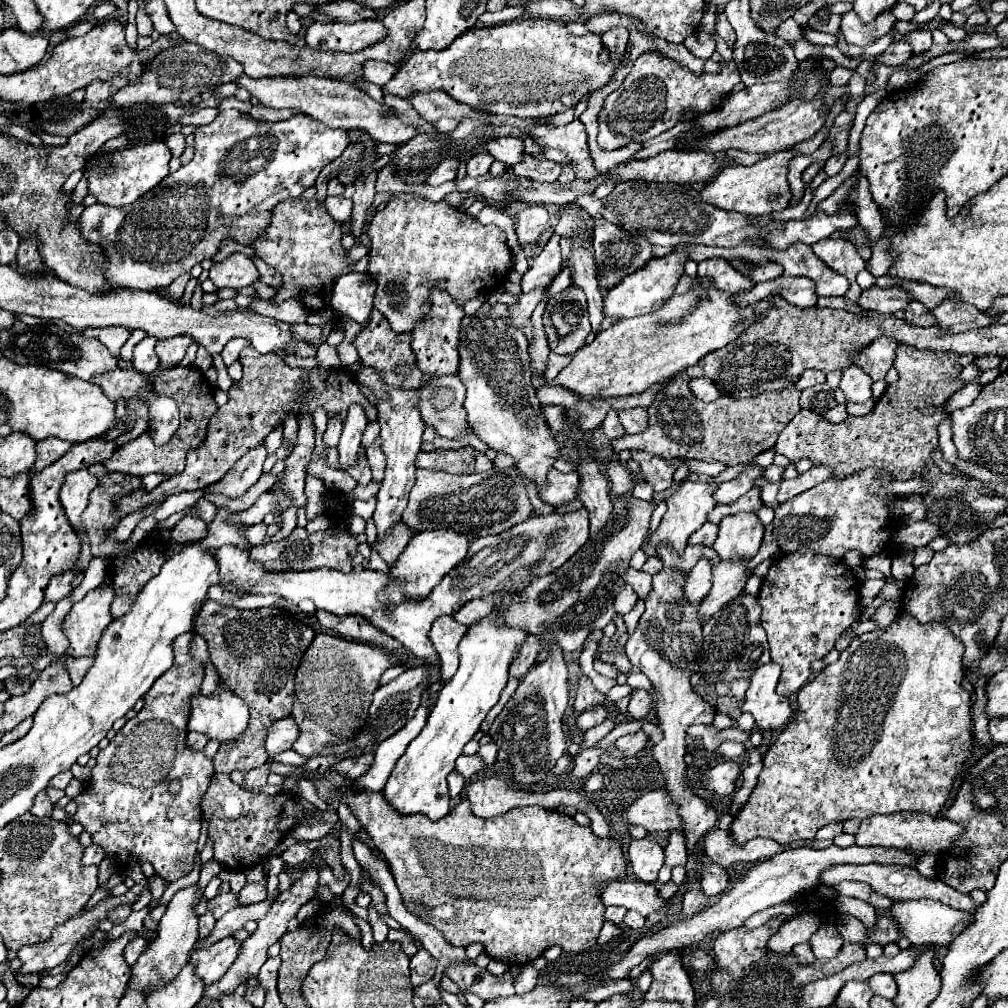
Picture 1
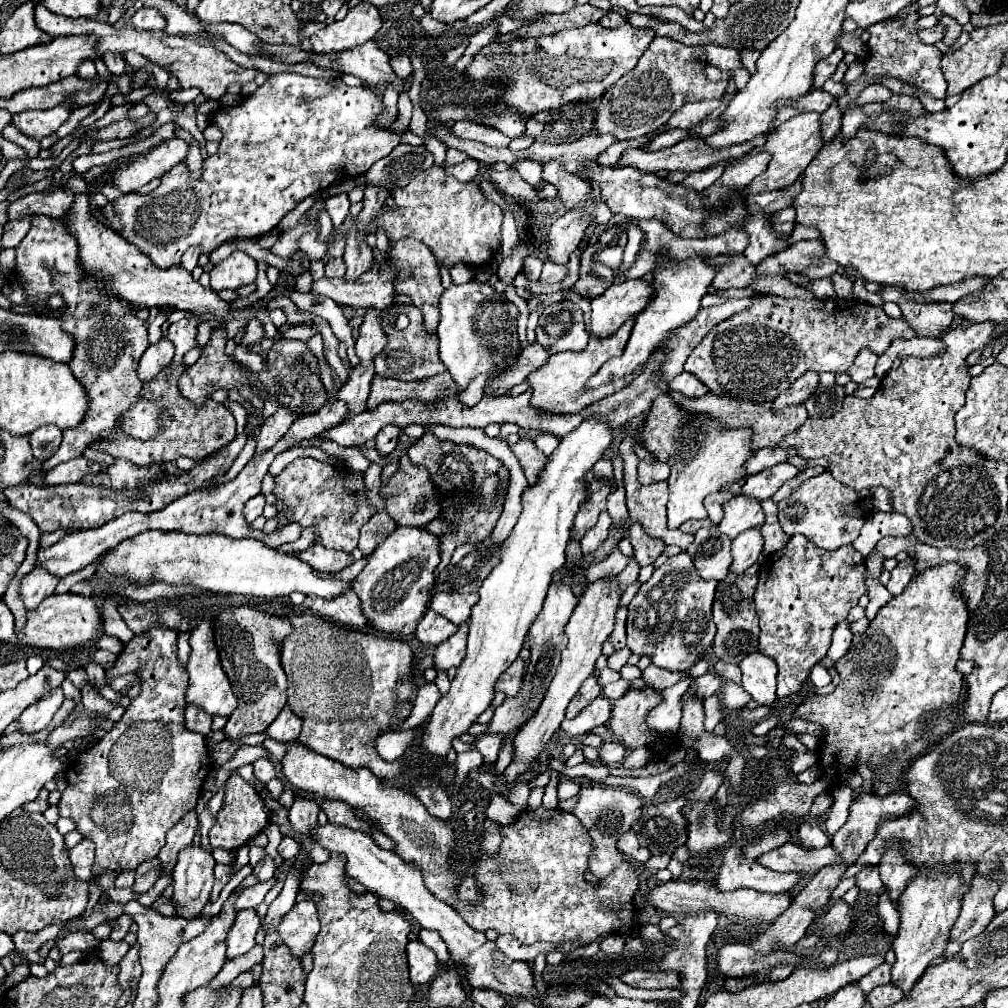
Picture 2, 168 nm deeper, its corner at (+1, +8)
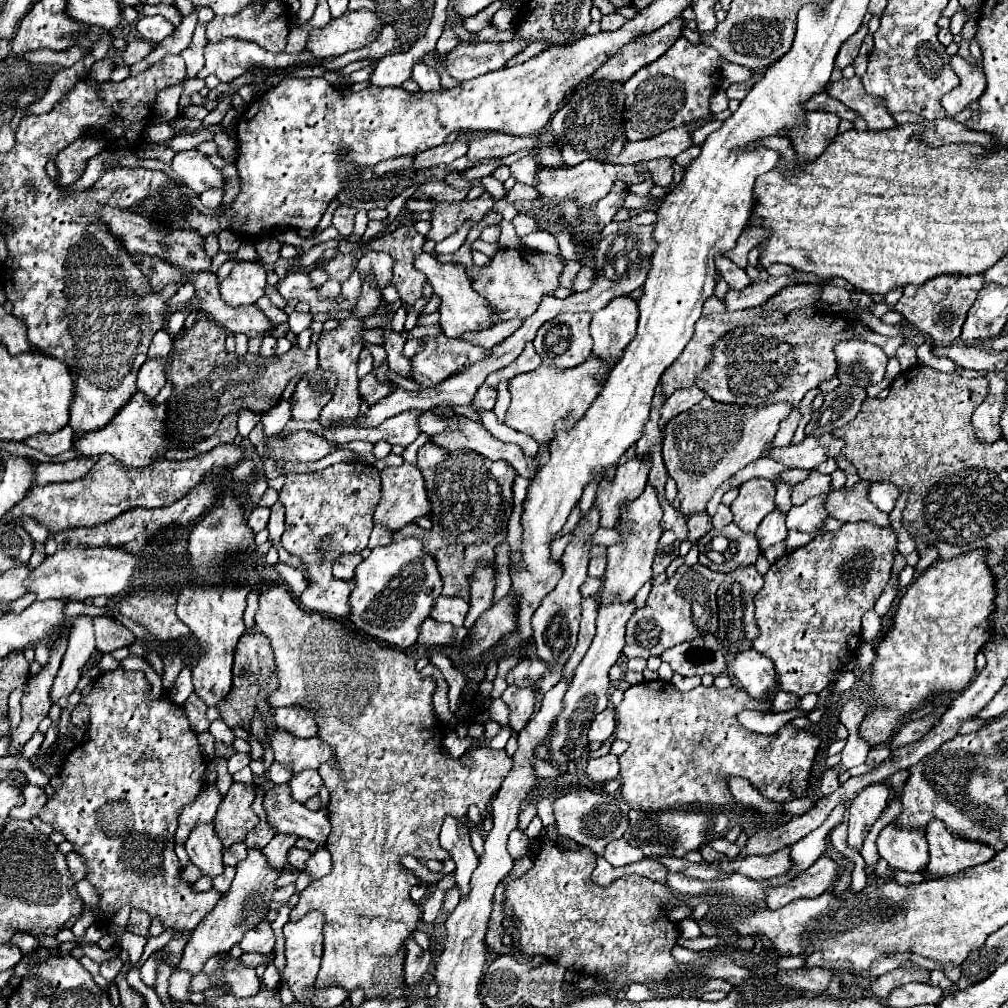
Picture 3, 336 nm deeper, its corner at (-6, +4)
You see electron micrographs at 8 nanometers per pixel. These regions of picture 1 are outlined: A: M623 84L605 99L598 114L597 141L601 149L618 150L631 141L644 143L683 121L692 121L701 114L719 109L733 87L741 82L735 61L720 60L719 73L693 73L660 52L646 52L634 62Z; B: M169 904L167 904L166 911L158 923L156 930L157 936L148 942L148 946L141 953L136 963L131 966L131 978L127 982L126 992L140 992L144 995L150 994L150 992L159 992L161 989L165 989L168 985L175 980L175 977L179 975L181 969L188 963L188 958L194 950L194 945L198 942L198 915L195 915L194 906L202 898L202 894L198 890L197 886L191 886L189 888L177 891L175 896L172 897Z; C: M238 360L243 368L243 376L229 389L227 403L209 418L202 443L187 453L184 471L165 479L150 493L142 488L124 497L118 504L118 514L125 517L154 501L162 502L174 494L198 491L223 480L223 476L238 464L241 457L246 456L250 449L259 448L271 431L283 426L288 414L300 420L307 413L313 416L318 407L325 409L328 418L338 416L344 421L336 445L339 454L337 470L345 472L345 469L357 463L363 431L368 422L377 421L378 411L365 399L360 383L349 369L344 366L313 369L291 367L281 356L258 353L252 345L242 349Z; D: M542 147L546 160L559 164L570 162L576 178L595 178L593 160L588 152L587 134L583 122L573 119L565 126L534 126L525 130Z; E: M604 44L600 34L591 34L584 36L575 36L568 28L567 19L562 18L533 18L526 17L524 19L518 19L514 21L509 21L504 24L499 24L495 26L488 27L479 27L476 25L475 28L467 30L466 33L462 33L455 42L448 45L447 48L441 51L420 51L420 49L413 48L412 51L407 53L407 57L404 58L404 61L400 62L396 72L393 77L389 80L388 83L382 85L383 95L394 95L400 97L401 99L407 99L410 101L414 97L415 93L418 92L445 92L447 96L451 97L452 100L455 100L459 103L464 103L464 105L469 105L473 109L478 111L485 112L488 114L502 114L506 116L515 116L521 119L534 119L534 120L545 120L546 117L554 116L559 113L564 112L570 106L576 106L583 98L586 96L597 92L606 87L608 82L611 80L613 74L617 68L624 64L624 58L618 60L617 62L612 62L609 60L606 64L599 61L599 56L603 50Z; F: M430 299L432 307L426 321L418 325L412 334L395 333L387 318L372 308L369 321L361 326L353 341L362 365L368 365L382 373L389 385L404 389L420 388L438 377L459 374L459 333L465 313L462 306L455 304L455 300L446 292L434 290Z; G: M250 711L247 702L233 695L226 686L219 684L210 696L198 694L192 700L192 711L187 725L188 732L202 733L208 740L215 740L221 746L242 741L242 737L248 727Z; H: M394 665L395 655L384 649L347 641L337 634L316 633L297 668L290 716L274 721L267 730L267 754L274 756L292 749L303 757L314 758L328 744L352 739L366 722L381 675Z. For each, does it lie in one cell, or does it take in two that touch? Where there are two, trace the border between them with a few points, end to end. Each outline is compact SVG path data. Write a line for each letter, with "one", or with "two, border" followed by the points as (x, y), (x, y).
A: one
B: one
C: two, border (345, 421), (347, 410), (353, 403), (356, 403), (363, 410), (363, 414), (368, 421)
D: one
E: one
F: two, border (412, 334), (410, 347), (415, 357), (416, 366), (425, 376), (421, 382), (422, 385)
G: one
H: two, border (290, 716), (298, 729), (298, 734), (291, 746), (292, 748)

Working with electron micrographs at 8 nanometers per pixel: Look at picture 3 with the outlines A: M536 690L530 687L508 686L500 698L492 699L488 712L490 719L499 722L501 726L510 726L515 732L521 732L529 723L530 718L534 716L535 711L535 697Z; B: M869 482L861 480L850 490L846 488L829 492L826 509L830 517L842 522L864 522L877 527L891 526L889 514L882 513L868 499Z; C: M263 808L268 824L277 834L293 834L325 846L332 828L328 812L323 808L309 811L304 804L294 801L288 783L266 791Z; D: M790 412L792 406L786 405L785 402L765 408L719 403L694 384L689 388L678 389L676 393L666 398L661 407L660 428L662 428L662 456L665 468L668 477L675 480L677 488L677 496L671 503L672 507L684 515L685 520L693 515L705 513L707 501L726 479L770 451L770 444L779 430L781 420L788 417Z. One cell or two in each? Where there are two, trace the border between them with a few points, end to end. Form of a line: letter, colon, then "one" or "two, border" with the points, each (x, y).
A: two, border (500, 697), (510, 710), (508, 716), (510, 725)
B: one
C: one
D: two, border (707, 396), (691, 408), (673, 416), (662, 428)

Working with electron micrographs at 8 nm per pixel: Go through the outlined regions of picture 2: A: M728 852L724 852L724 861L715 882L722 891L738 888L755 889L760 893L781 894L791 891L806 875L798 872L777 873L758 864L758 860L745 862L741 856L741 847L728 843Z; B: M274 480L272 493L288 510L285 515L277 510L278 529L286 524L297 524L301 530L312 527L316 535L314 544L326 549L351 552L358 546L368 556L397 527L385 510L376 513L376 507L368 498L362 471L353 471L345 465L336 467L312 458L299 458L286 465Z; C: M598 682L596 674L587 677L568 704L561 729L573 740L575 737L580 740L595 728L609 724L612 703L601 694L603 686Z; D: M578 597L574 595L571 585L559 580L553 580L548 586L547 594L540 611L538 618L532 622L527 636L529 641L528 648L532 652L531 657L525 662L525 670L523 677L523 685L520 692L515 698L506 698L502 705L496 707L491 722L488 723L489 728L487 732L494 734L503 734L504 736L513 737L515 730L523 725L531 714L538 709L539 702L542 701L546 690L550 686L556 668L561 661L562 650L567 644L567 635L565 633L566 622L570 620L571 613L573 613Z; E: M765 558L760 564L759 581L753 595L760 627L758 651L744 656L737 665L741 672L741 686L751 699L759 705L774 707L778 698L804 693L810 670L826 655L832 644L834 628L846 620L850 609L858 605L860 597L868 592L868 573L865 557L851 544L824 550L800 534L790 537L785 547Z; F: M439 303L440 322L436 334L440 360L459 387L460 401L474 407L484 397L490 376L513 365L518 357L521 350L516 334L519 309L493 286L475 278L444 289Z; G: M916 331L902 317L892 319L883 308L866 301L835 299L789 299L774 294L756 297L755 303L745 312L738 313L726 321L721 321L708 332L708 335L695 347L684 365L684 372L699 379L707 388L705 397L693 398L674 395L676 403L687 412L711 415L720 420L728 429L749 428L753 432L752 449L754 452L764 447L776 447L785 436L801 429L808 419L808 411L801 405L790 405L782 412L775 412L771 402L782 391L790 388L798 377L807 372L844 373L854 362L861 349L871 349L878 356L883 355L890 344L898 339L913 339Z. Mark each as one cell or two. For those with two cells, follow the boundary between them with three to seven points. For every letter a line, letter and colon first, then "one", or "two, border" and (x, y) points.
A: one
B: two, border (375, 512), (359, 529), (358, 545)
C: two, border (600, 695), (573, 718), (564, 718)
D: one
E: two, border (758, 651), (769, 656), (775, 662), (777, 669), (775, 692), (777, 698)
F: two, border (491, 374), (489, 372), (481, 372), (459, 392)
G: two, border (708, 392), (718, 396), (728, 396), (740, 400), (770, 404)

